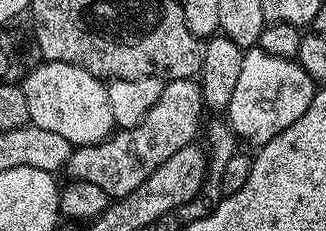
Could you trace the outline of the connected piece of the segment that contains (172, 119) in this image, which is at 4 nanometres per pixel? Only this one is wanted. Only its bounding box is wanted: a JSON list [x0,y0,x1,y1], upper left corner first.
[65,78,204,198]

